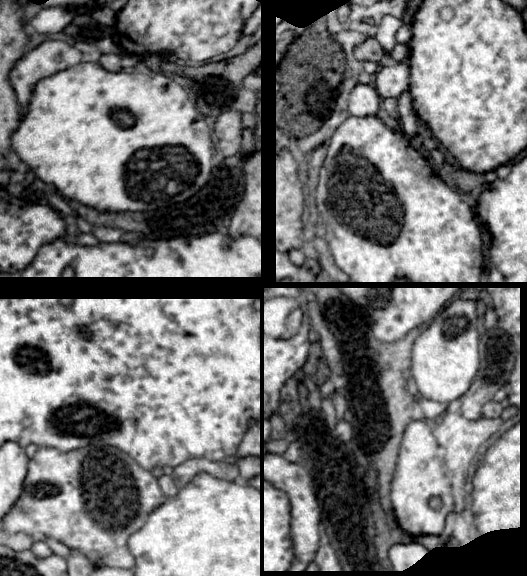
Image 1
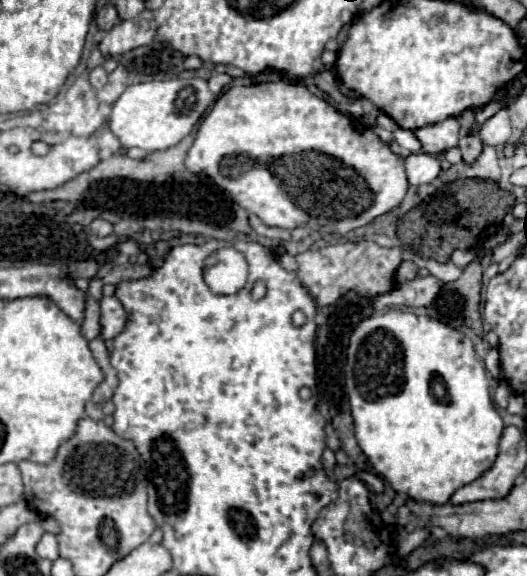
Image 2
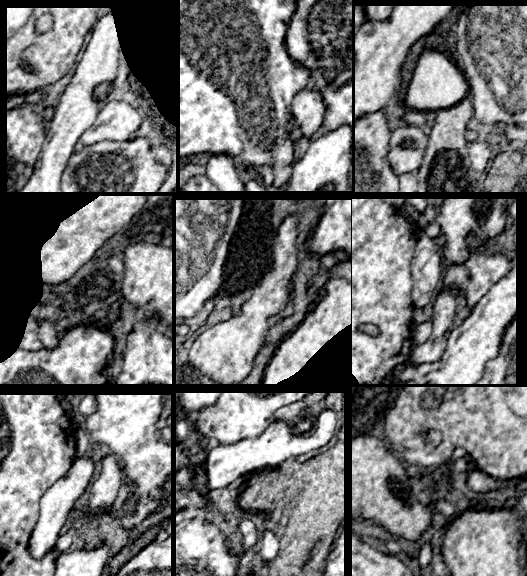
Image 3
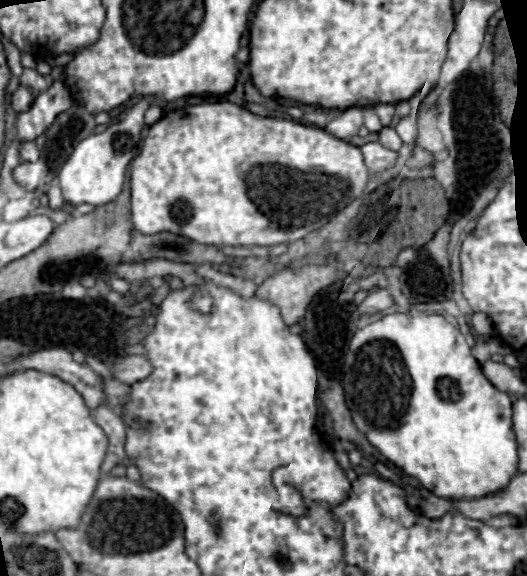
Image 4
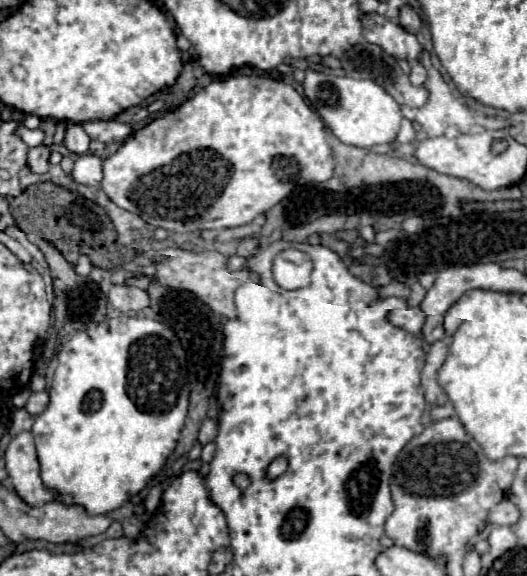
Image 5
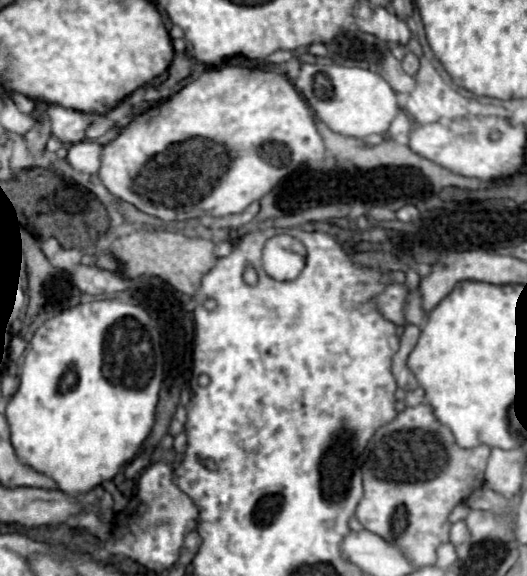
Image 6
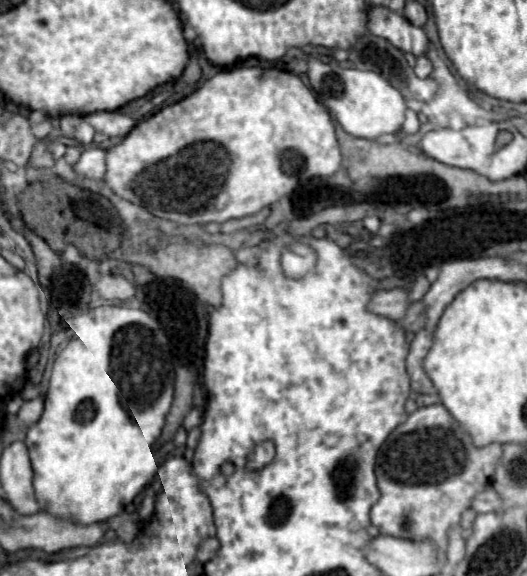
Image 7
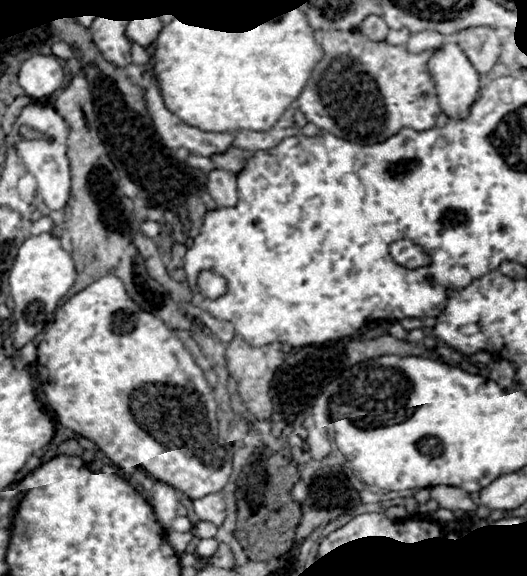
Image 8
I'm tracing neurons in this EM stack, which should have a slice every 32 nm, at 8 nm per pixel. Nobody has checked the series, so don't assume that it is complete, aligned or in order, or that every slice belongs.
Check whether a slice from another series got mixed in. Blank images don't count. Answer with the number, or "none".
3

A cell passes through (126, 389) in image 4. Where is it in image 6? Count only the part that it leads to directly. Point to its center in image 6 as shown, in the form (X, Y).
(414, 314)

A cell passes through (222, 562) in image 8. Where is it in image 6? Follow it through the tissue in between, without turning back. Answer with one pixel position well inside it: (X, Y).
(37, 137)

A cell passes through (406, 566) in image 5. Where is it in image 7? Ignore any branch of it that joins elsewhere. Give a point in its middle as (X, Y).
(404, 562)

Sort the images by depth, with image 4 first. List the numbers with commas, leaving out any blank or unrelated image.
4, 8, 7, 5, 1, 6, 2

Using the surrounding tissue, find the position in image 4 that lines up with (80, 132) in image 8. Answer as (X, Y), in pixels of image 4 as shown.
(1, 284)

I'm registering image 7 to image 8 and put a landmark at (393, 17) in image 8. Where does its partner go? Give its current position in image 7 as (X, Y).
(487, 522)

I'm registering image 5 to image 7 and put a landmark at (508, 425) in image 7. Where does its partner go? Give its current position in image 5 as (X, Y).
(523, 437)

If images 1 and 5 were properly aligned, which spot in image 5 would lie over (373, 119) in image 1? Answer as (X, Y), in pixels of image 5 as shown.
(110, 162)

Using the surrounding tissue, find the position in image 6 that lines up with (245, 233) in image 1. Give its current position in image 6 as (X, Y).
(200, 283)

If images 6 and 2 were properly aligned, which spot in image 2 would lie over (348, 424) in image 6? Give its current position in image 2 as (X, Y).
(161, 437)

